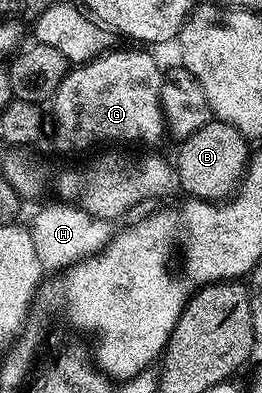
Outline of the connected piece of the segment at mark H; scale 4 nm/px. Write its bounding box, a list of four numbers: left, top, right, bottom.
[27,201,115,273]

